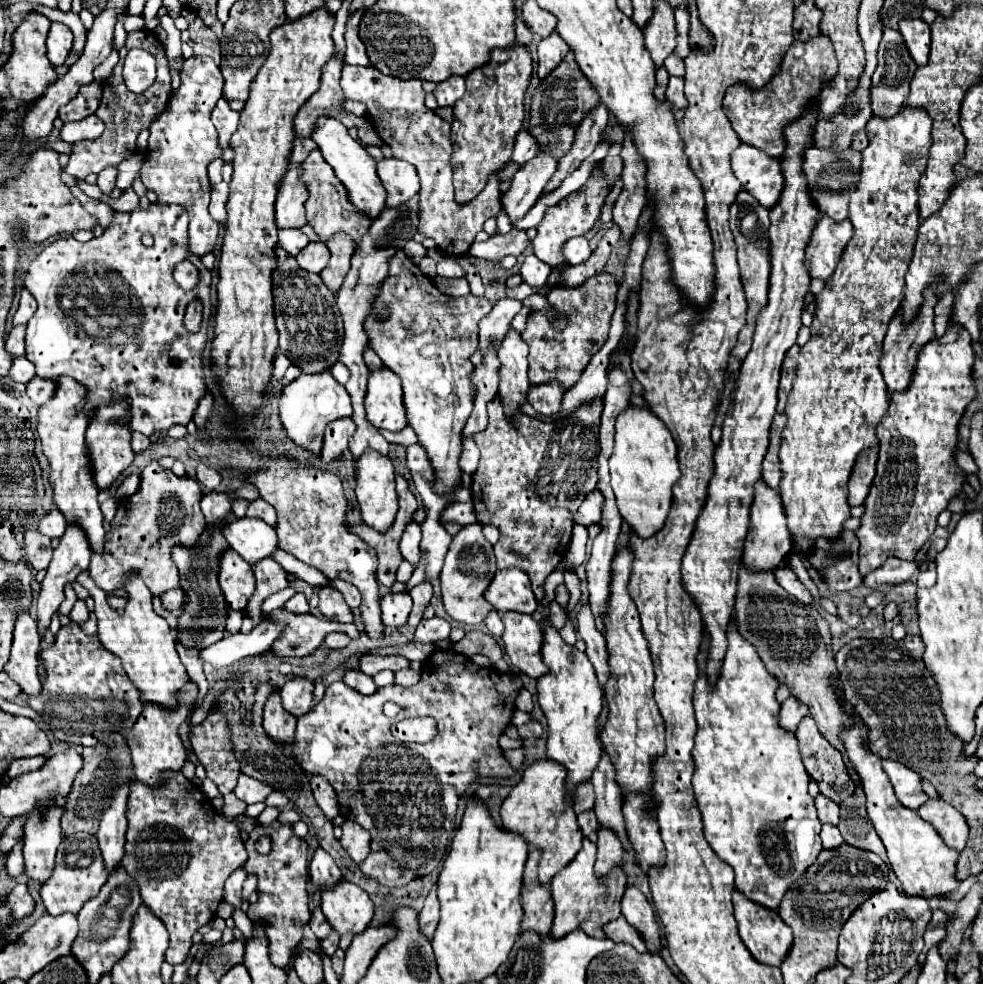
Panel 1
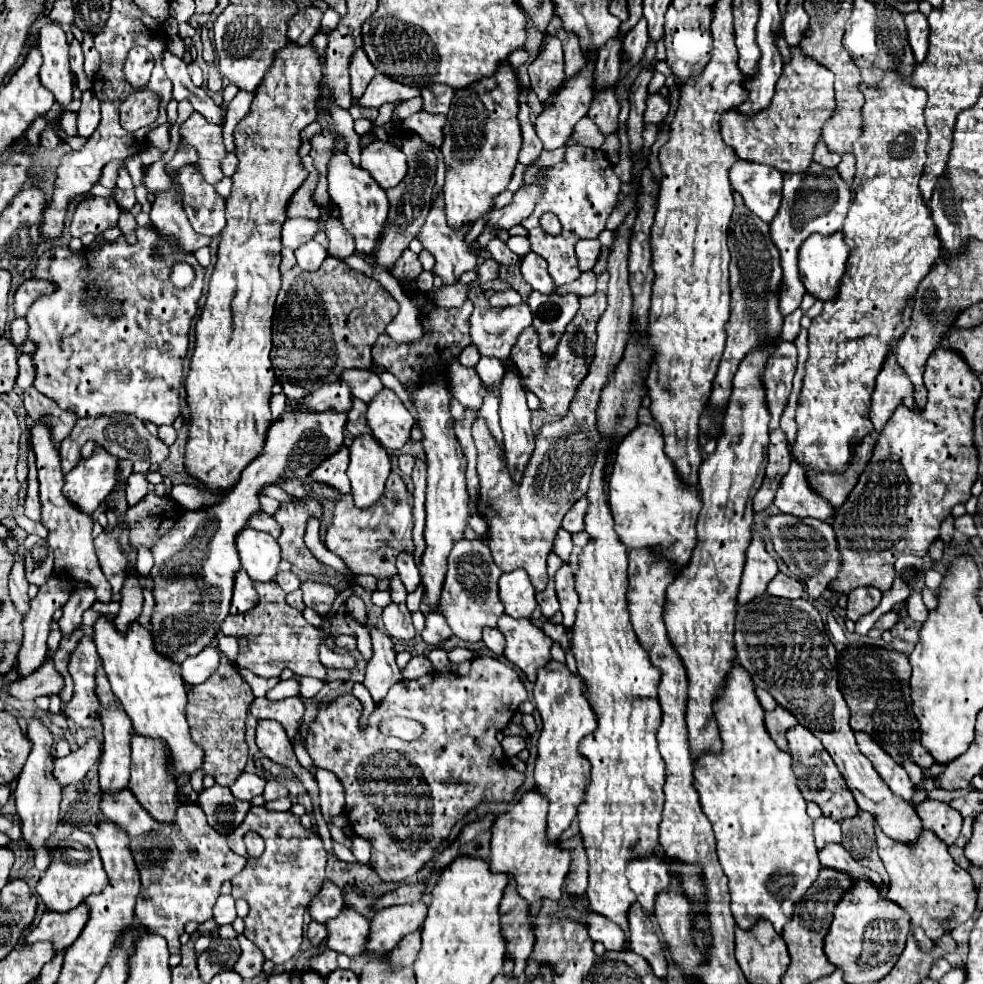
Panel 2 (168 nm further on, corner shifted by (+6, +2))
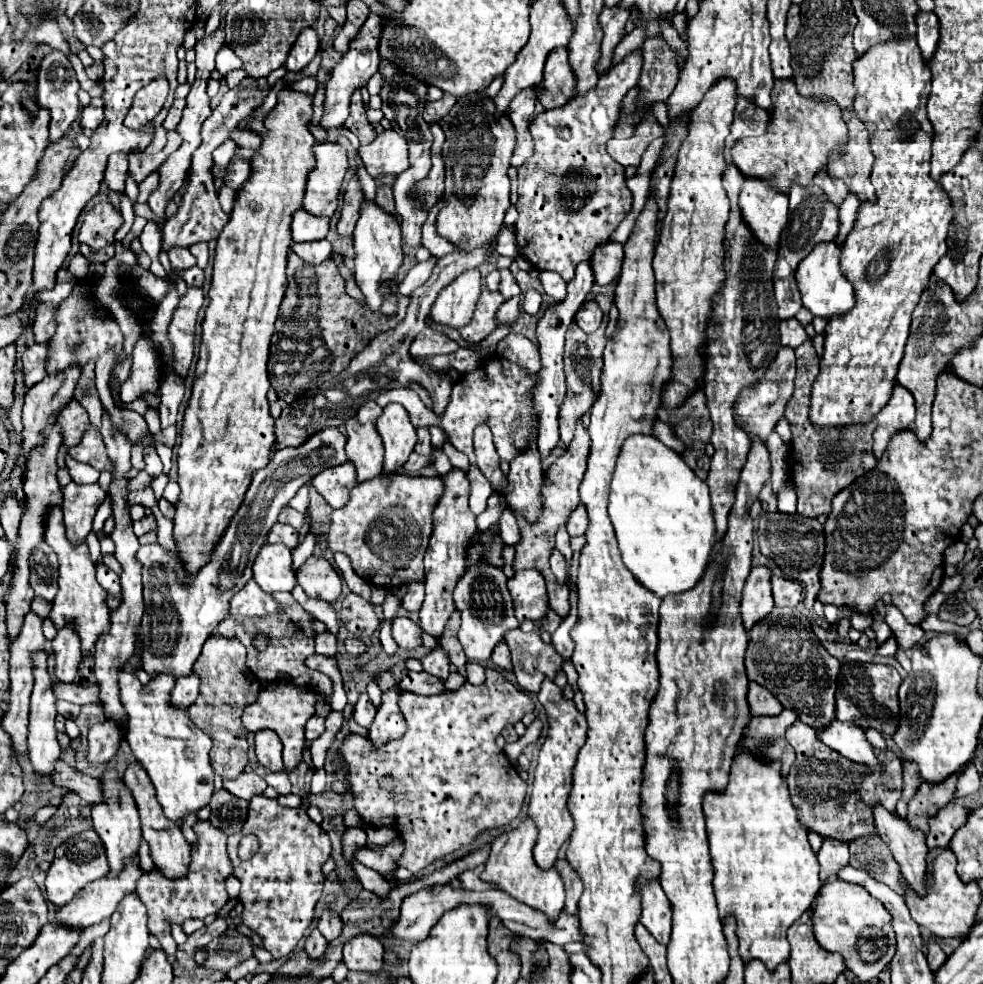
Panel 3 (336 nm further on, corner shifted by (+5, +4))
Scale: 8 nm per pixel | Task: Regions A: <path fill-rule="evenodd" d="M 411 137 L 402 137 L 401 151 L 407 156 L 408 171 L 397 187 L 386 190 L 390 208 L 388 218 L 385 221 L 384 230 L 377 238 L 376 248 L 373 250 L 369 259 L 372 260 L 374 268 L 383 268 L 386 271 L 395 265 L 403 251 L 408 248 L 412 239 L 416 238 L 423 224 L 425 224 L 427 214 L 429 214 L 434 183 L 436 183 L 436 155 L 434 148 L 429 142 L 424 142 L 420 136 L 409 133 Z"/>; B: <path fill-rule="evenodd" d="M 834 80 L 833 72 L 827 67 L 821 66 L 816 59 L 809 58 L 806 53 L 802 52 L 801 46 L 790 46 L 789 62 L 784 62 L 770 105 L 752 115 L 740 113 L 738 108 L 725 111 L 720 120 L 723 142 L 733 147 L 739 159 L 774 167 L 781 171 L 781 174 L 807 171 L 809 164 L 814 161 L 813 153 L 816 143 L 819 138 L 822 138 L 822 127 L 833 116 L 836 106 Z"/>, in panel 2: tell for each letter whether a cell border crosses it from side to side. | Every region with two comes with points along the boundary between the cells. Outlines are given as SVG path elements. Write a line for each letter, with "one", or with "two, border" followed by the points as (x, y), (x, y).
A: one
B: one

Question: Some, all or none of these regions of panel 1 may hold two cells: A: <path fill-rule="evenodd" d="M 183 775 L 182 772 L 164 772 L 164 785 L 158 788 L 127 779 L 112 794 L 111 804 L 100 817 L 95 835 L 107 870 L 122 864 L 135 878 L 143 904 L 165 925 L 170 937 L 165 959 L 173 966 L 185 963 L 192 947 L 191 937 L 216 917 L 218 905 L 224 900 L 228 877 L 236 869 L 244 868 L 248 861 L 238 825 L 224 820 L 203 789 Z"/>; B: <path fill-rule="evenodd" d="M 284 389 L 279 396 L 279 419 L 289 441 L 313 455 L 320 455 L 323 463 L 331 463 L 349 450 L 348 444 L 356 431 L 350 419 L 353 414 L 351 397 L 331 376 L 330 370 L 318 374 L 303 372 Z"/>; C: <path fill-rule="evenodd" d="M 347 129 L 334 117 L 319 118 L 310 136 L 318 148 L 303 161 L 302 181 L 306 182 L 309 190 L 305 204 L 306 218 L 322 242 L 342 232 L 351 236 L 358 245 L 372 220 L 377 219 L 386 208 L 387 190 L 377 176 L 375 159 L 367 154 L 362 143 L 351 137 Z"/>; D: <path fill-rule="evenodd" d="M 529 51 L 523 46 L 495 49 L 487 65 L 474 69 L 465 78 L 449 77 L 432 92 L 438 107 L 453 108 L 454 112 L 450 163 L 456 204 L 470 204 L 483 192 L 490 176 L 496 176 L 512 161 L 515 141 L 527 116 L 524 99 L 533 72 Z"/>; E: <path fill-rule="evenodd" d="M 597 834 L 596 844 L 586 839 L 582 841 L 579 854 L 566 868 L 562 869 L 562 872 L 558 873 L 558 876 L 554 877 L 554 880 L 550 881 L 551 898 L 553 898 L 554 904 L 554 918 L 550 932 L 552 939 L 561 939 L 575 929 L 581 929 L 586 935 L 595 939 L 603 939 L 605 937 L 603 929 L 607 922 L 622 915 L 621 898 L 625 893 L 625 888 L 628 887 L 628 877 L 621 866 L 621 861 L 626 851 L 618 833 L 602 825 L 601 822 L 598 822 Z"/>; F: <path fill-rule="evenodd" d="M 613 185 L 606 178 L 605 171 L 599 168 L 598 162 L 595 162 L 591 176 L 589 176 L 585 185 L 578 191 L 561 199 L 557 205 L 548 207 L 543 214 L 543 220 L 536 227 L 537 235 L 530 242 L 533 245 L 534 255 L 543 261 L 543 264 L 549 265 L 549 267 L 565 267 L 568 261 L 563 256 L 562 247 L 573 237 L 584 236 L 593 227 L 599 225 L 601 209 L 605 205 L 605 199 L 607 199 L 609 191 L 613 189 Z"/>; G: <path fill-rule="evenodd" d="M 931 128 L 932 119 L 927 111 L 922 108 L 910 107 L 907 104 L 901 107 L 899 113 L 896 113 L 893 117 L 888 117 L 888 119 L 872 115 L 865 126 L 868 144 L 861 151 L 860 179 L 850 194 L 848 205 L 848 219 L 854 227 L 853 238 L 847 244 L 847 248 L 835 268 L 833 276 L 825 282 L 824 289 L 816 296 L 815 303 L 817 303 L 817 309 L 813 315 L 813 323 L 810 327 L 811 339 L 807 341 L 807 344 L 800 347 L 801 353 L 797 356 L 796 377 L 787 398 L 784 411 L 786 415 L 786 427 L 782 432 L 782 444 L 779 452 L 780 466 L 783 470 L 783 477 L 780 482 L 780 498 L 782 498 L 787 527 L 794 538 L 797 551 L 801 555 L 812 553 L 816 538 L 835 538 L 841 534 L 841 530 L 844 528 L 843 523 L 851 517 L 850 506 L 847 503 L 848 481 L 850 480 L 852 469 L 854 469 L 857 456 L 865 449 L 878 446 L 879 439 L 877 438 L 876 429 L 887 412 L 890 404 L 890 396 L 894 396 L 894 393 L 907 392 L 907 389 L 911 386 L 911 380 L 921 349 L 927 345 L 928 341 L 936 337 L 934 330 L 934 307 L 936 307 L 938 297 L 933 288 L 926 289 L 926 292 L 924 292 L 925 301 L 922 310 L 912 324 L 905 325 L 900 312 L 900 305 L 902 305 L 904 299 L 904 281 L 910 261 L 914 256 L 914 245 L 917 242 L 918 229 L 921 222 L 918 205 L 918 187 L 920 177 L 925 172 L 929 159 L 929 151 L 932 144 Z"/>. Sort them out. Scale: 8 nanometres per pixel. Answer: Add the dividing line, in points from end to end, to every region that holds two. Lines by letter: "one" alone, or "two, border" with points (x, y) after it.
A: two, border (132, 780), (129, 783), (129, 794), (125, 809), (127, 825), (121, 863)
B: two, border (349, 418), (336, 419), (326, 428), (321, 455)
C: two, border (318, 148), (345, 189), (347, 200), (371, 220)
D: two, border (464, 78), (464, 92), (453, 107)
E: two, border (596, 844), (593, 864), (596, 876), (601, 877), (613, 867), (620, 866)
F: one
G: two, border (899, 310), (893, 315), (887, 325), (879, 357), (879, 370), (889, 396)

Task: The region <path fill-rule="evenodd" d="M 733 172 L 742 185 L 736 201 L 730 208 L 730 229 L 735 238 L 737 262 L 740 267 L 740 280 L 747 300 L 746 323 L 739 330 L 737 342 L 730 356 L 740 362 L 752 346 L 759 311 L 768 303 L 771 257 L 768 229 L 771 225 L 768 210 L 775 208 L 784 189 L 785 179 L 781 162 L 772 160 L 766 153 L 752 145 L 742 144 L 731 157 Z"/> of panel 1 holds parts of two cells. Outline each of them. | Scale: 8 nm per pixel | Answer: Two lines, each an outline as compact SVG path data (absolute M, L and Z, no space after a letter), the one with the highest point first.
M742 144L735 149L731 157L733 172L742 185L742 190L748 191L764 209L770 210L778 204L784 189L785 179L781 170L781 162L772 160L766 153L752 145Z
M741 190L730 208L730 229L735 238L740 280L744 289L745 300L747 300L746 323L739 330L737 342L730 354L732 358L740 362L743 362L746 353L751 349L759 311L768 303L771 272L770 240L768 236L770 225L768 210L764 209L748 191Z

